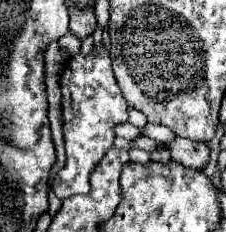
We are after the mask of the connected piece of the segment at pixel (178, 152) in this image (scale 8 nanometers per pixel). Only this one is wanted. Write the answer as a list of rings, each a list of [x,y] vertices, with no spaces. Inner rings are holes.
[[[174,138],[170,142],[166,142],[166,150],[170,152],[170,156],[184,164],[186,168],[194,168],[200,170],[202,166],[208,164],[208,154],[210,148],[204,142],[196,142],[196,140],[188,140],[188,138]]]

